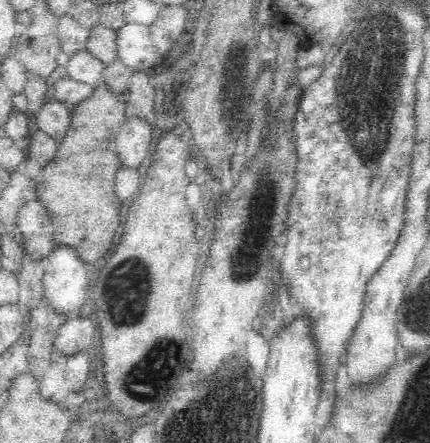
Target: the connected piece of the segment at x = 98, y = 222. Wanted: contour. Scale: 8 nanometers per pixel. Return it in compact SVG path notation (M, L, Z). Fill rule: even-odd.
M103 82L98 83L94 94L72 107L70 128L59 141L54 158L42 168L42 178L37 182L38 196L44 204L48 204L48 214L54 224L54 242L68 244L76 250L80 260L88 264L96 264L102 256L106 256L112 248L116 226L120 224L120 200L114 192L114 174L118 172L118 156L116 156L115 137L117 125L124 120L125 108L120 95L113 93Z

